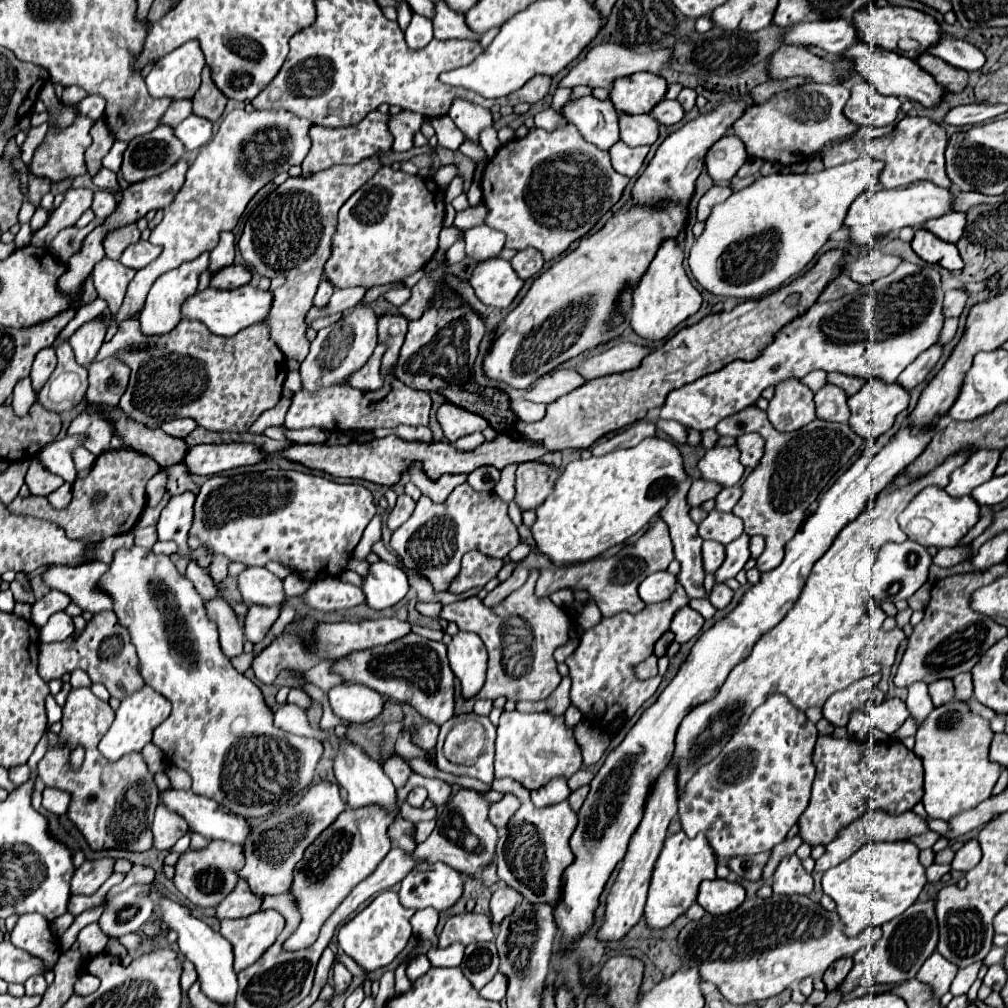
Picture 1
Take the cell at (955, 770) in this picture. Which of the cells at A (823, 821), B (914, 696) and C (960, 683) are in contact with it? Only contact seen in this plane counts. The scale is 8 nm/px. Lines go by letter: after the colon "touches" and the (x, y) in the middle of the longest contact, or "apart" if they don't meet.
A: touches (923, 772)
B: touches (927, 715)
C: touches (961, 700)

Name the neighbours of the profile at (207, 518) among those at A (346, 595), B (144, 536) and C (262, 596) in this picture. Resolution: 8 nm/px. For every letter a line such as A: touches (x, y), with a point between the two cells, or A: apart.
A: touches (324, 578)
B: apart
C: touches (255, 564)

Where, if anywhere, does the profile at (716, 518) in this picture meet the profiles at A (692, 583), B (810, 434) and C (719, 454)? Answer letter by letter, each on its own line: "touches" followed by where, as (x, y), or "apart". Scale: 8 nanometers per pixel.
A: touches (699, 533)
B: touches (740, 519)
C: apart

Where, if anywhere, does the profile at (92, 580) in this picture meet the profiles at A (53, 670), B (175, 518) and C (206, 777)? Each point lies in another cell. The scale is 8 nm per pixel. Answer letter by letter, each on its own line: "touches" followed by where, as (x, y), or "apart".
A: touches (103, 611)
B: apart
C: touches (104, 591)

